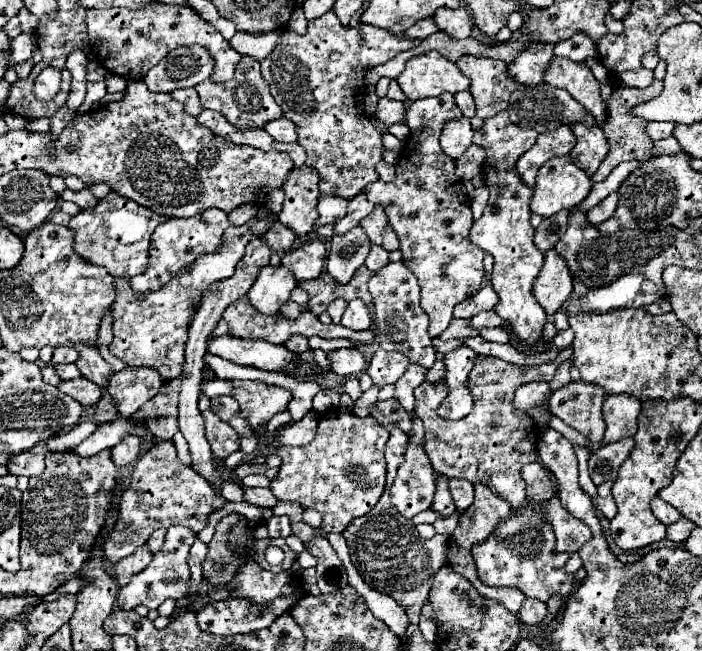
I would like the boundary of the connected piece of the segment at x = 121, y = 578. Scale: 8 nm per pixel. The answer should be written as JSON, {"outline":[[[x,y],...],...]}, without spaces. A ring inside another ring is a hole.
{"outline":[[[138,547],[132,555],[124,557],[122,561],[118,561],[114,565],[114,573],[116,573],[116,581],[118,585],[126,585],[136,573],[140,573],[152,559],[152,553],[148,551],[148,547]]]}

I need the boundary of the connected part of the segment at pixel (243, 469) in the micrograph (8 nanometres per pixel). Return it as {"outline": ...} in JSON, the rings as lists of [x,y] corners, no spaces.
{"outline":[[[244,463],[234,469],[237,477],[242,480],[249,474],[260,474],[266,475],[268,479],[272,479],[276,473],[278,473],[278,469],[270,469],[270,467],[266,467],[265,464],[247,464]]]}

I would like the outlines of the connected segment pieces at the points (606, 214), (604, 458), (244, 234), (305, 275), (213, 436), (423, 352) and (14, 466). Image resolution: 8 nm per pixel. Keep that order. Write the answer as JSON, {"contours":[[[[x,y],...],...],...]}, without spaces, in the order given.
{"contours":[[[[610,193],[602,203],[598,203],[594,209],[590,209],[590,211],[586,213],[588,223],[594,225],[594,227],[598,227],[598,225],[604,223],[606,219],[610,219],[612,213],[616,211],[616,201],[618,201],[618,197],[620,197],[618,193]]],[[[620,439],[616,443],[610,445],[602,445],[598,451],[594,451],[590,455],[590,477],[594,481],[594,485],[600,485],[604,481],[616,481],[618,477],[618,469],[622,465],[622,461],[632,453],[634,449],[634,439]]],[[[268,211],[264,217],[256,215],[248,223],[234,227],[230,225],[224,231],[222,245],[216,249],[216,253],[204,253],[200,255],[190,267],[182,269],[176,277],[172,277],[170,283],[160,287],[152,293],[132,293],[128,289],[128,279],[118,277],[116,279],[116,301],[112,303],[112,317],[114,317],[114,341],[110,343],[110,351],[118,359],[122,359],[128,365],[136,367],[152,367],[156,369],[164,381],[174,379],[182,373],[184,367],[184,345],[188,339],[188,325],[192,321],[192,315],[196,311],[196,305],[202,301],[204,293],[218,281],[230,277],[234,273],[236,263],[244,257],[244,247],[248,245],[248,239],[262,237],[276,221],[276,213]]],[[[312,241],[302,245],[296,251],[290,251],[282,257],[282,267],[292,269],[296,281],[310,281],[320,277],[322,267],[324,267],[324,255],[326,247],[322,241]]],[[[210,409],[204,411],[202,415],[204,415],[204,421],[206,421],[206,439],[208,439],[216,459],[226,459],[230,453],[240,449],[238,435],[230,425],[220,421]]],[[[388,263],[384,269],[378,269],[374,277],[368,281],[368,289],[372,293],[372,303],[376,309],[376,327],[378,327],[378,343],[386,351],[400,351],[410,361],[424,365],[430,369],[436,361],[436,349],[428,335],[428,315],[420,307],[420,285],[416,275],[400,263]]],[[[34,445],[32,449],[20,453],[20,455],[12,455],[8,461],[8,471],[12,475],[40,475],[44,471],[44,459],[48,455],[48,447],[46,445]]]]}

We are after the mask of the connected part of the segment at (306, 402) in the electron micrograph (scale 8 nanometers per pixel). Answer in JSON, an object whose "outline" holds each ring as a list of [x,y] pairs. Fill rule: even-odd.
{"outline":[[[262,371],[260,381],[274,383],[274,385],[284,387],[292,393],[292,401],[288,403],[288,411],[290,411],[294,421],[302,419],[312,409],[314,395],[318,391],[322,391],[322,387],[316,381],[302,381],[302,379],[296,379],[292,375],[284,375],[284,373],[266,373],[266,371]]]}

